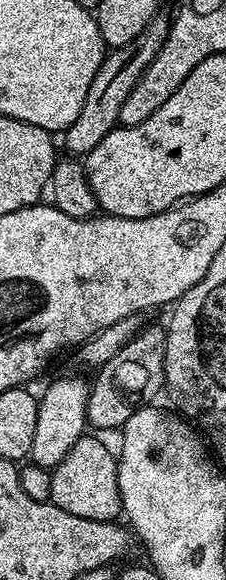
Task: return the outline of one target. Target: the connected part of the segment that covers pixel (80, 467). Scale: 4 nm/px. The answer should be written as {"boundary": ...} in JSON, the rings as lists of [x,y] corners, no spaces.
{"boundary":[[[86,435],[80,437],[67,451],[67,455],[51,471],[51,501],[63,511],[71,515],[79,515],[83,519],[91,519],[93,522],[107,521],[122,516],[121,492],[119,491],[119,479],[117,478],[118,458],[97,437]]]}

